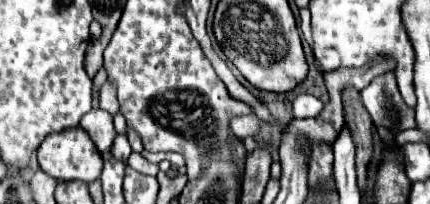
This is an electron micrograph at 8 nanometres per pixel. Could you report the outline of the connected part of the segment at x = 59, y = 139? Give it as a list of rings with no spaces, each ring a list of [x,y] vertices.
[[[79,126],[61,130],[61,132],[53,132],[51,136],[47,136],[41,142],[41,146],[37,148],[37,158],[39,158],[41,170],[57,180],[81,180],[81,182],[89,184],[89,182],[97,180],[99,172],[103,170],[101,154],[97,152],[91,136]]]

